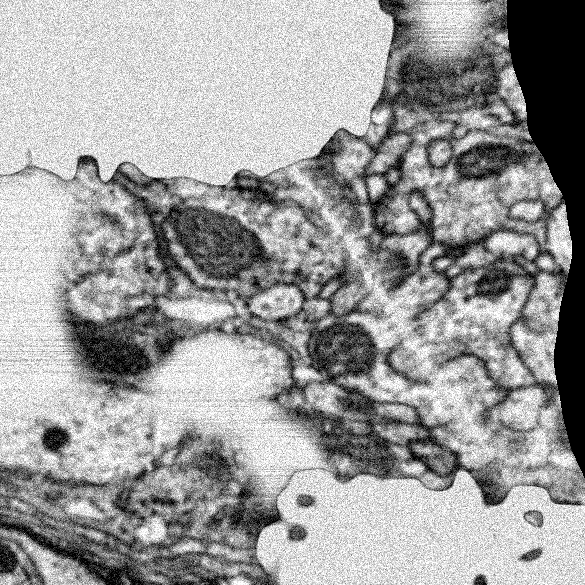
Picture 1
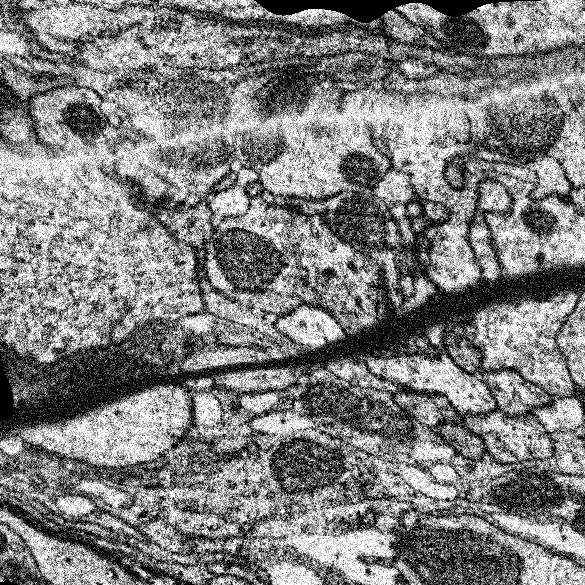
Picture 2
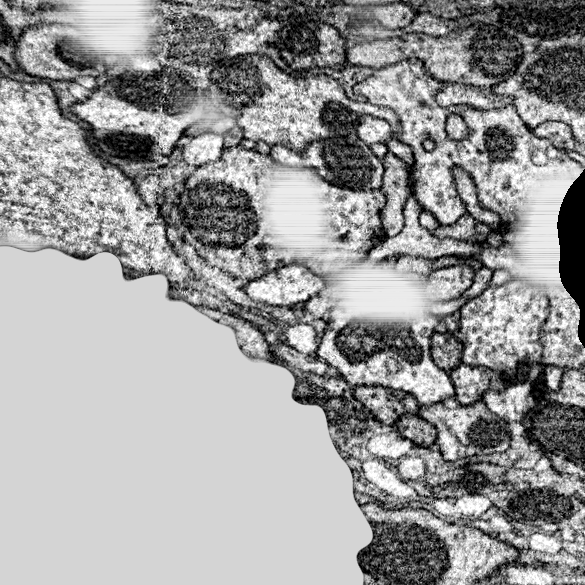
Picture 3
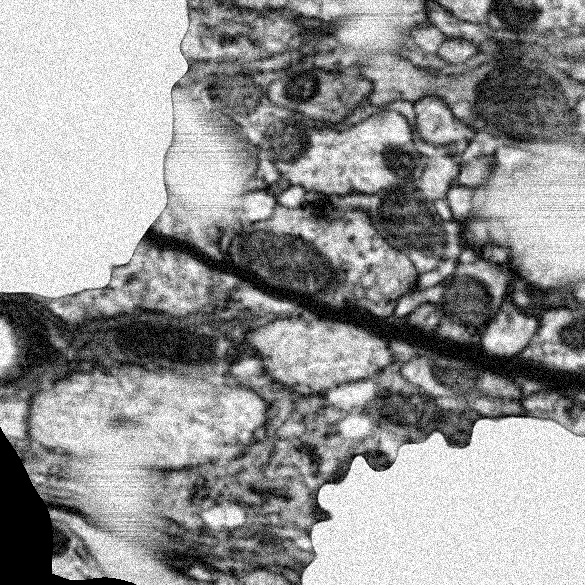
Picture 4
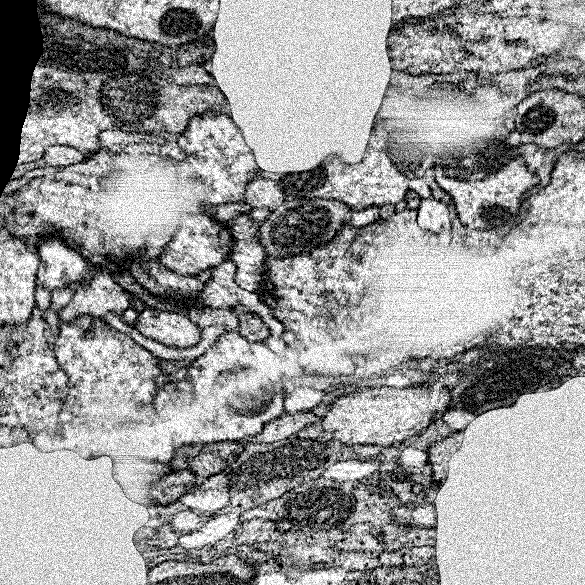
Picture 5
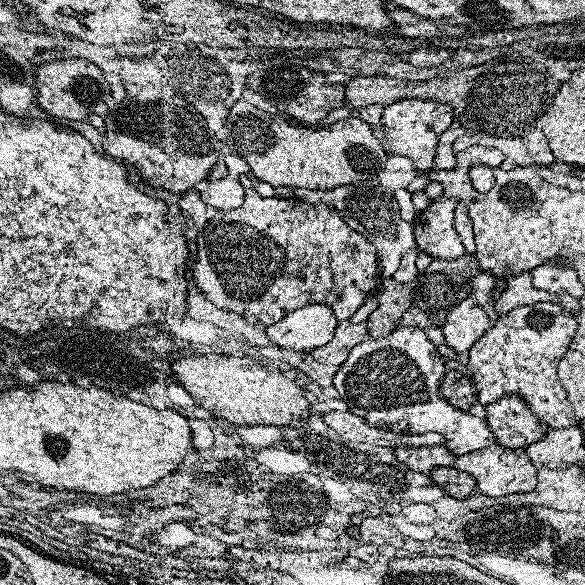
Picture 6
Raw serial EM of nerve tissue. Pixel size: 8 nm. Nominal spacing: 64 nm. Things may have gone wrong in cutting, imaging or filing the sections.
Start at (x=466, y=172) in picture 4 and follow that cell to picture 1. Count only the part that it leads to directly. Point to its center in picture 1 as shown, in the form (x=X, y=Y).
(x=395, y=146)

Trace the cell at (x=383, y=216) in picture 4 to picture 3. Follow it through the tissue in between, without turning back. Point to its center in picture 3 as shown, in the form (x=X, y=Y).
(x=350, y=163)

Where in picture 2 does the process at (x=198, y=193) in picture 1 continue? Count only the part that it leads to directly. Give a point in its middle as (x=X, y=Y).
(x=233, y=203)

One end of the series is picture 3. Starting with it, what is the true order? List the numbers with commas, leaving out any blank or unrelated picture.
3, 5, 2, 6, 1, 4

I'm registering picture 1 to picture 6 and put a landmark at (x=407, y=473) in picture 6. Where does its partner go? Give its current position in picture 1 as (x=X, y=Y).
(x=383, y=443)

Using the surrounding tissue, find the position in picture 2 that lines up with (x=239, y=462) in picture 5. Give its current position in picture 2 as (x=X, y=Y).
(x=390, y=405)

